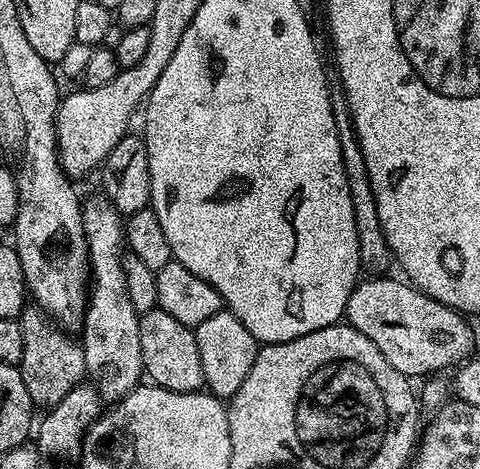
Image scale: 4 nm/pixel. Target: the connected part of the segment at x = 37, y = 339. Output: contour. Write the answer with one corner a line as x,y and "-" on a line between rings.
35,306
25,307
18,319
22,330
22,358
18,365
22,382
26,382
26,390
30,390
30,398
37,409
58,406
58,402
62,402
62,398
66,398
66,394
85,379
84,349

